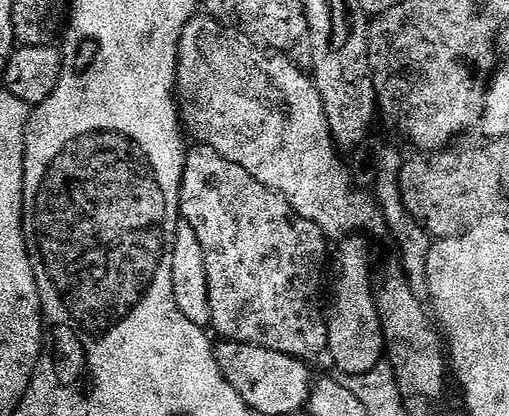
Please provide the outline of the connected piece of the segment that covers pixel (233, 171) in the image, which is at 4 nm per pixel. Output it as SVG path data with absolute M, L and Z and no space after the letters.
M194 145L187 150L182 170L180 215L190 222L193 238L205 256L212 327L222 334L223 340L284 353L303 361L310 361L313 355L327 350L327 328L318 327L318 299L314 294L322 287L328 236L299 215L289 199L268 189L248 169L240 169L240 165L220 157L212 148Z

